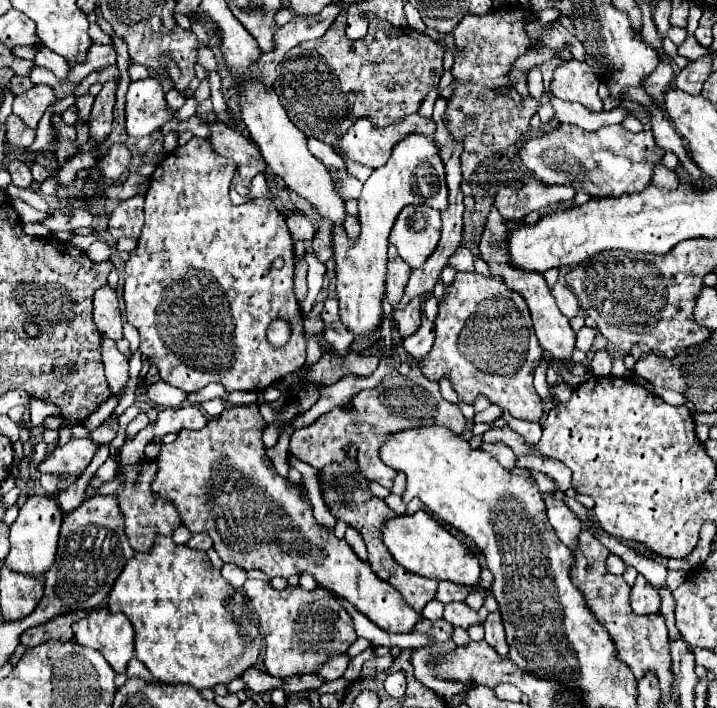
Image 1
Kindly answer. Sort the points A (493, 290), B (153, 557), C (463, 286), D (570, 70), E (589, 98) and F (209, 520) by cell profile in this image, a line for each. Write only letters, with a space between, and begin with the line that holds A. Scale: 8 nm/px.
A C
B
D E
F

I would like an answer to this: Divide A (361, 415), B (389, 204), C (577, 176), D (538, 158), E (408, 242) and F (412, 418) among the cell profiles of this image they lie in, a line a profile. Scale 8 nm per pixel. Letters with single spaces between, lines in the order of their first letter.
A F
B
C D
E

